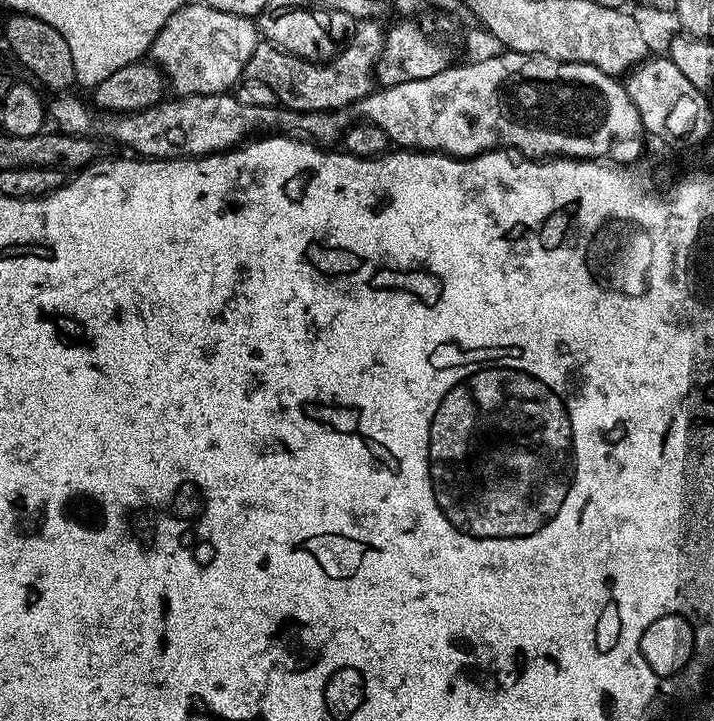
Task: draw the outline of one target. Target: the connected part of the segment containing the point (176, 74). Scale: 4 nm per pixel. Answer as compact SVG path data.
M188 2L158 30L150 56L176 96L201 96L228 92L245 75L257 43L258 29L249 17L214 10L207 2Z

